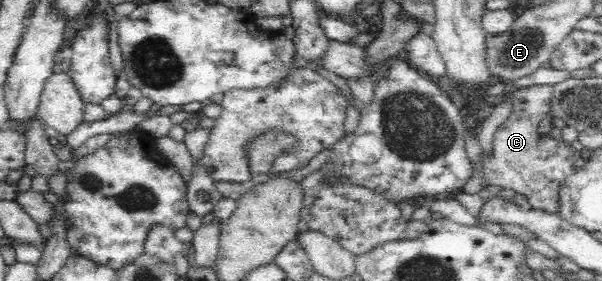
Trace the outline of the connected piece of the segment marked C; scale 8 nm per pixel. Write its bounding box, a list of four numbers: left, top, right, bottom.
[484,84,586,213]

